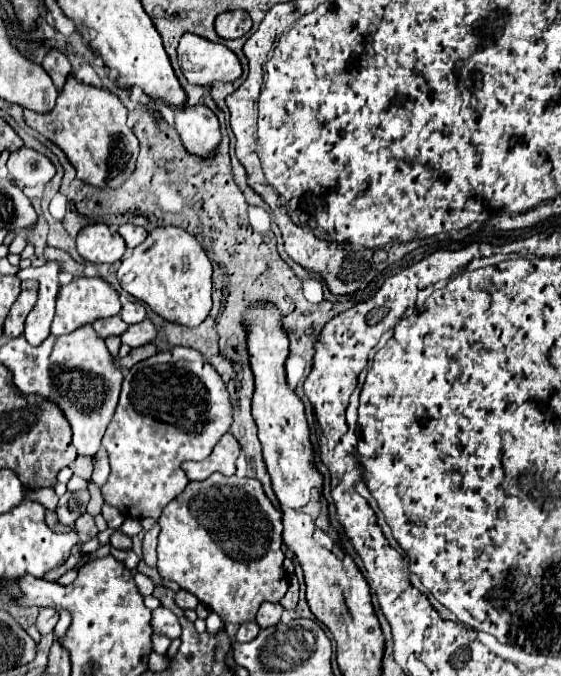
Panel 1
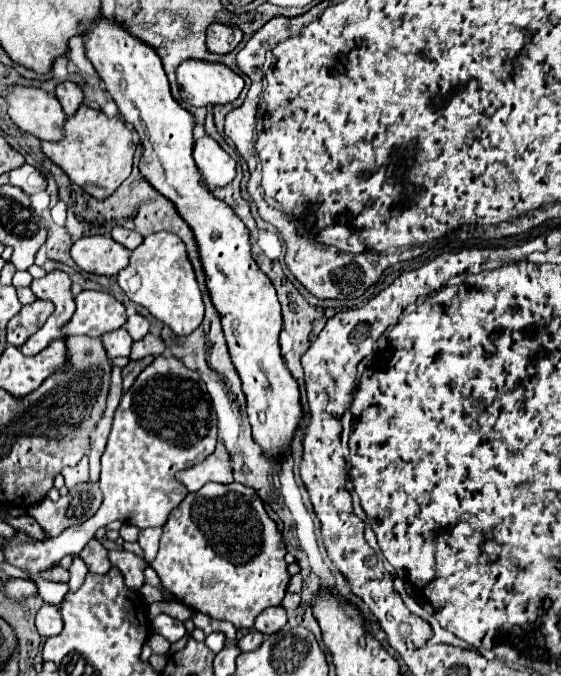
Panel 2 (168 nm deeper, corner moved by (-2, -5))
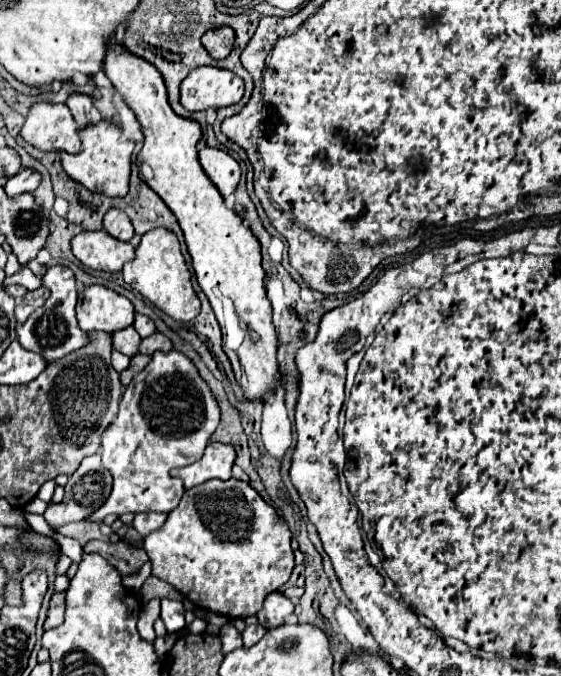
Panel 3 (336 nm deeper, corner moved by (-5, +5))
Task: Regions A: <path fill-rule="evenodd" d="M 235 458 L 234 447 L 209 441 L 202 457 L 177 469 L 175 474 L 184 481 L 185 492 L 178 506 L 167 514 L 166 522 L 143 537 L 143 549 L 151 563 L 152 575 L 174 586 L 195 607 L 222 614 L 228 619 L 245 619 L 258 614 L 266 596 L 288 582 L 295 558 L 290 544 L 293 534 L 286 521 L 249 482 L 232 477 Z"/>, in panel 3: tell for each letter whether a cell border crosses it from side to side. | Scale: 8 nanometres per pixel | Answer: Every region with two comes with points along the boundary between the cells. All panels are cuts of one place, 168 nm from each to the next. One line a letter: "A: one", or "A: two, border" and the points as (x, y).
A: two, border (232, 477), (228, 479), (208, 479), (185, 489)

